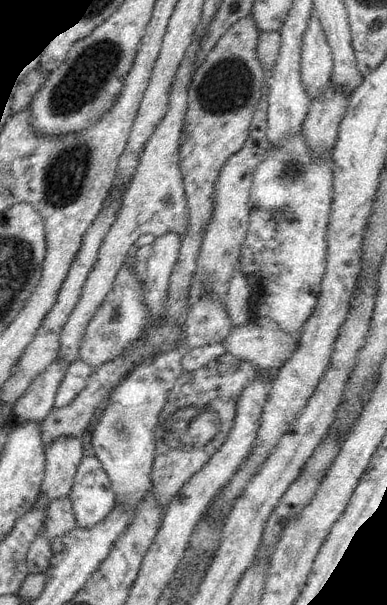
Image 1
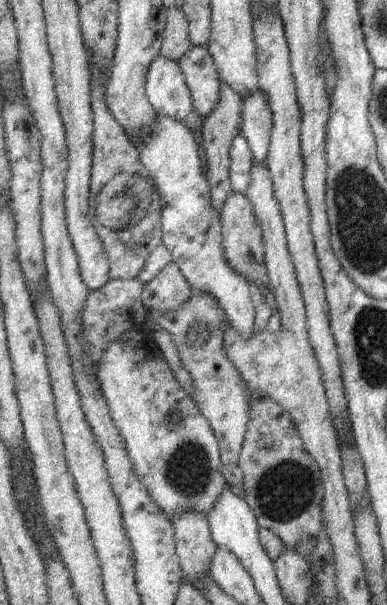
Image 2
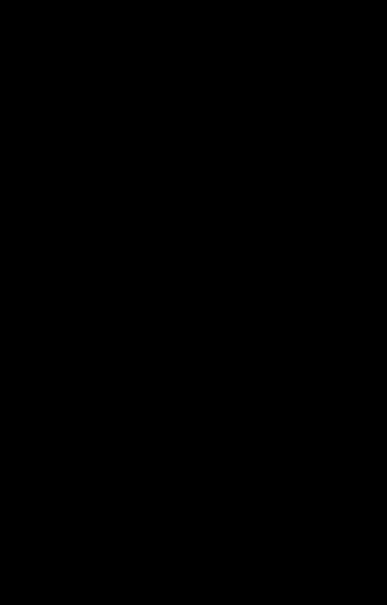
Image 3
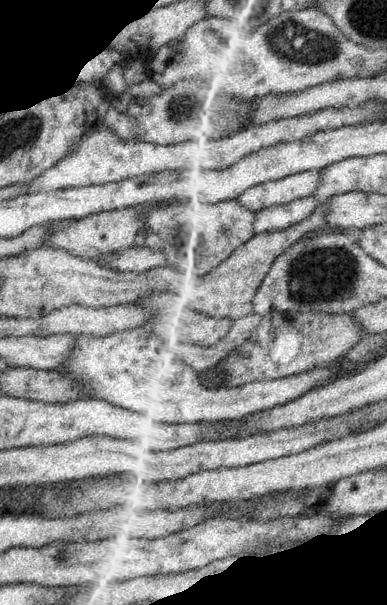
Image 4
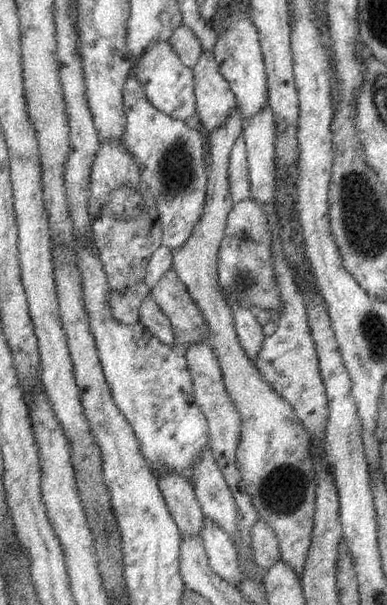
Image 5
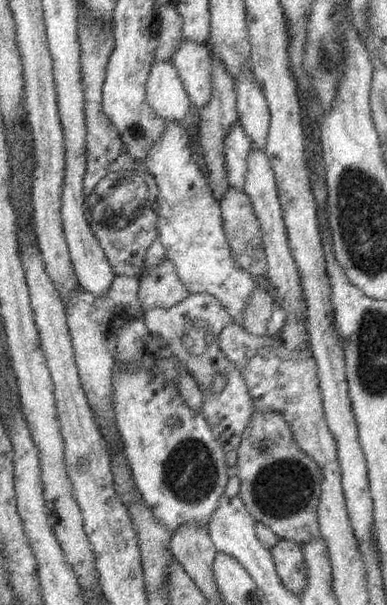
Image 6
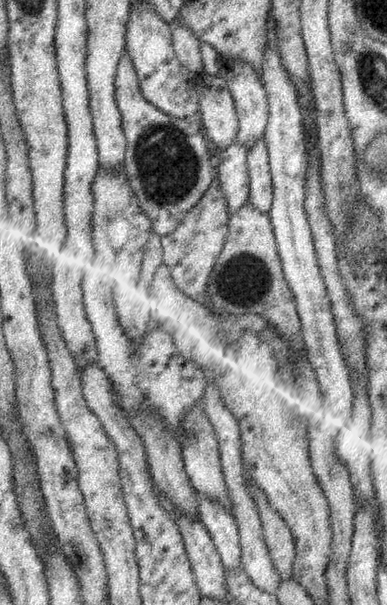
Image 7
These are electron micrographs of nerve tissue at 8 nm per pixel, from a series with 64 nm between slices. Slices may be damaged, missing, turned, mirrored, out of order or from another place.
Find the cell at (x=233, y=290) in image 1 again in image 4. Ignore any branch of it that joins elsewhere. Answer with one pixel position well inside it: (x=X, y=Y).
(x=200, y=357)

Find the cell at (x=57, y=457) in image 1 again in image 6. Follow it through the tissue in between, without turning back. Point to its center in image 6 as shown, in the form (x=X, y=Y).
(x=193, y=59)

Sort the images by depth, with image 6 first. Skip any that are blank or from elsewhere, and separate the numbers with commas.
6, 2, 1, 5, 4, 7

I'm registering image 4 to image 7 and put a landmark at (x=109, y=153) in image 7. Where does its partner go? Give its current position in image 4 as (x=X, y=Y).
(x=358, y=324)

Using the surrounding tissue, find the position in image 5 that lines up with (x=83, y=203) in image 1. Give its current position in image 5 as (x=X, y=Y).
(x=348, y=326)

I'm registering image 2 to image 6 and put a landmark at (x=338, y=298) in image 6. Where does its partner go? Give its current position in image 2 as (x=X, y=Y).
(x=336, y=297)

